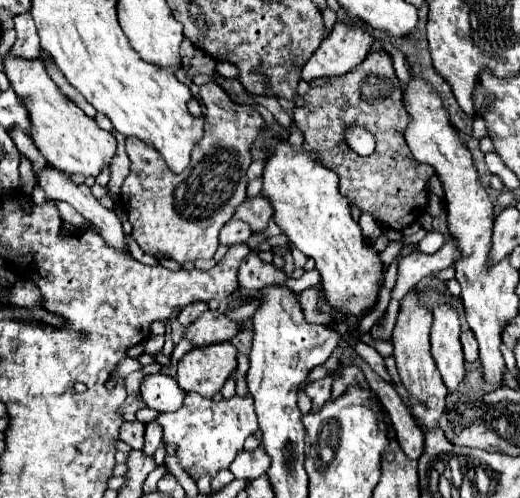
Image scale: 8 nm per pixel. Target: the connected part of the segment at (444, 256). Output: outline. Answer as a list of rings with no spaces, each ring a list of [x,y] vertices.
[[[450,238],[448,244],[444,244],[436,254],[414,252],[414,254],[404,256],[398,266],[398,280],[392,290],[392,298],[402,300],[404,294],[412,290],[424,276],[452,266],[458,254],[460,254],[458,246],[454,246],[454,238]]]

